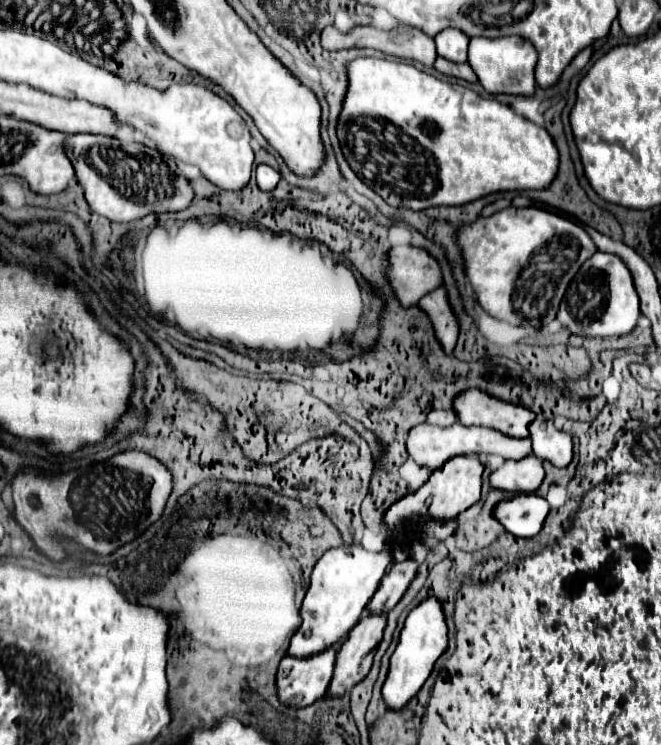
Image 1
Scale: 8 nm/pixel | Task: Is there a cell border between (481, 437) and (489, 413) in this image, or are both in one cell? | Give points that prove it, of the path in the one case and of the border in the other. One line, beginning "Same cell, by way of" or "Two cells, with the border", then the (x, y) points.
Two cells, with the border (458, 423), (464, 424), (468, 427), (486, 426), (487, 428), (492, 428), (493, 430), (501, 431), (501, 434), (509, 435), (511, 438), (530, 437)

